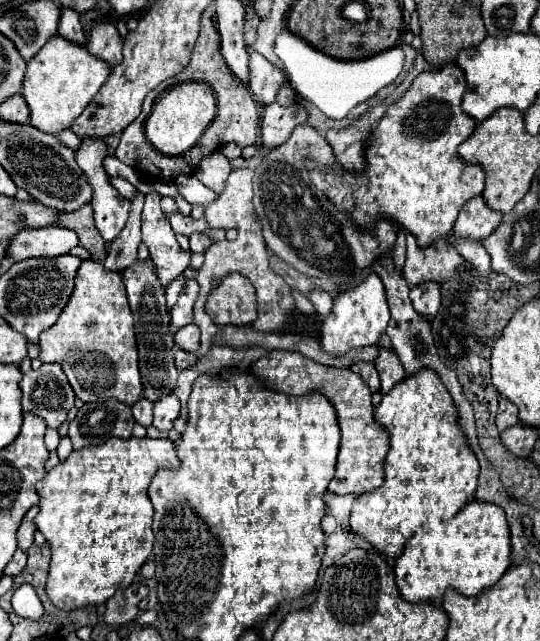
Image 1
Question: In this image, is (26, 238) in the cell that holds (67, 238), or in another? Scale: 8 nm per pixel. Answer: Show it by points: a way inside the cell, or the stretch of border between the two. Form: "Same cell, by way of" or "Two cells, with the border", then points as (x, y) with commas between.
Same cell, by way of (47, 238)

